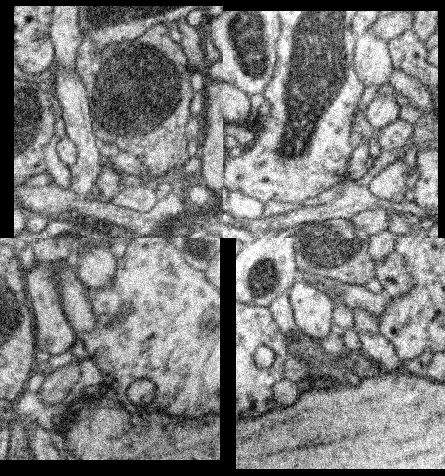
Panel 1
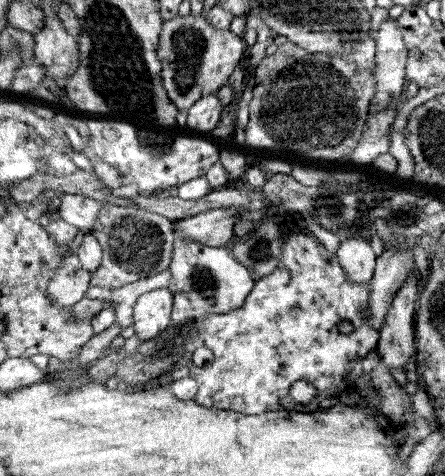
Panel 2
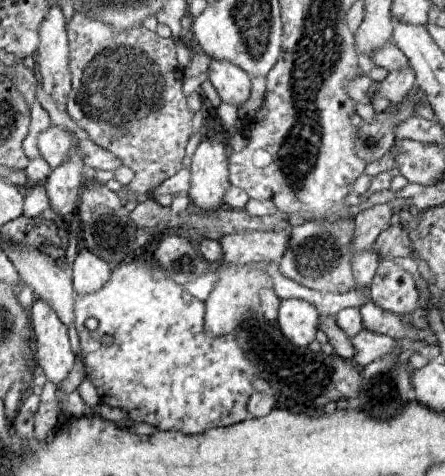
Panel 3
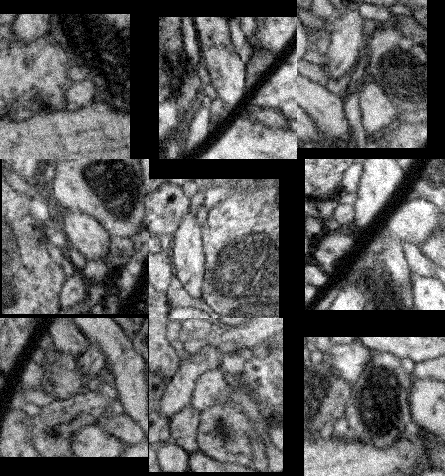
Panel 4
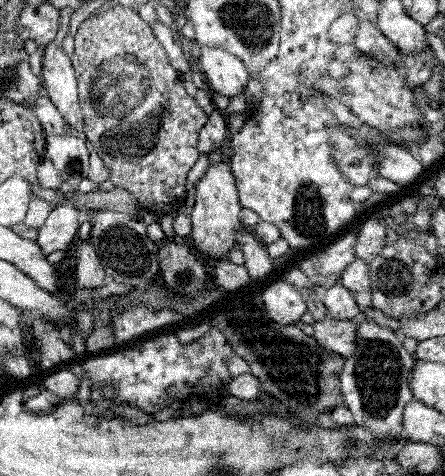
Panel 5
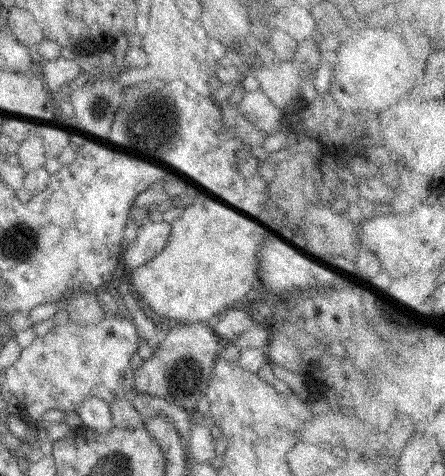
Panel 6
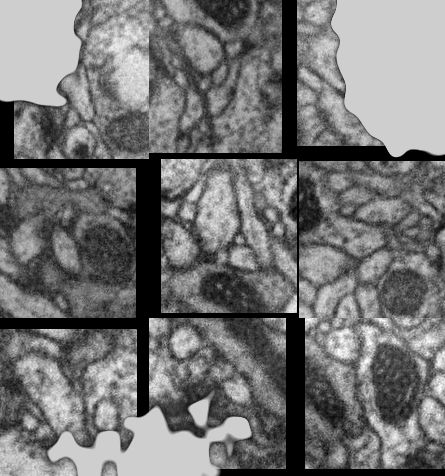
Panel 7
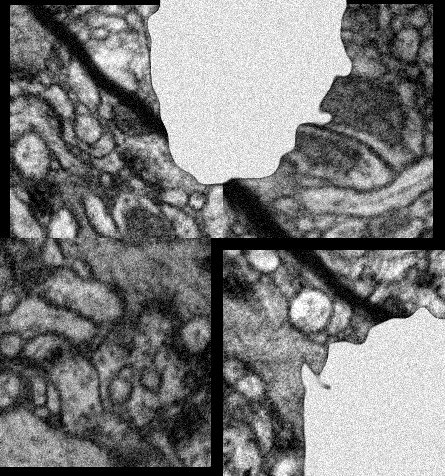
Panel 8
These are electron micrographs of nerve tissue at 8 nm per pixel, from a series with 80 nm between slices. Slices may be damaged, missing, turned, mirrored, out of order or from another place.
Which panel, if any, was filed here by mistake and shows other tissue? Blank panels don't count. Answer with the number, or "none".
6

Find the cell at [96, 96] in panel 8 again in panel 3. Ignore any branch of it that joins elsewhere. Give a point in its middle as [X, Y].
[53, 61]

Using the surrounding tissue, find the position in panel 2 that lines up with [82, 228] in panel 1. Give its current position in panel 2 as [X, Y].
[379, 199]

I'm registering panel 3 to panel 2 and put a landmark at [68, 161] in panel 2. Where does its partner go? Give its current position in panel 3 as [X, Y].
[379, 174]

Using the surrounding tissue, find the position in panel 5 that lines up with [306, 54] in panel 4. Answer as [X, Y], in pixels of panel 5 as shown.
[28, 222]

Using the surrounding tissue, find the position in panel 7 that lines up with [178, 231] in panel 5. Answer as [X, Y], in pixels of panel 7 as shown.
[183, 214]

